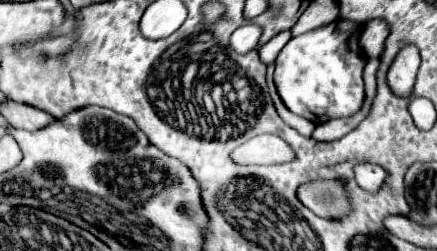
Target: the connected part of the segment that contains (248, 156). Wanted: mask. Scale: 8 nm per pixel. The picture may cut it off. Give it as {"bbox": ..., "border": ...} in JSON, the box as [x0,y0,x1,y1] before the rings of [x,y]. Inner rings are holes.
{"bbox":[231,134,295,166],"border":[[[263,134],[247,140],[239,148],[231,152],[231,158],[235,164],[241,166],[263,166],[263,164],[281,164],[291,162],[295,158],[289,144],[285,144],[283,138],[275,134]]]}

